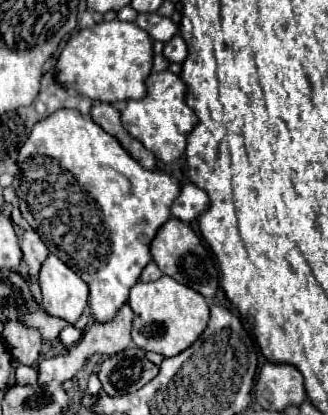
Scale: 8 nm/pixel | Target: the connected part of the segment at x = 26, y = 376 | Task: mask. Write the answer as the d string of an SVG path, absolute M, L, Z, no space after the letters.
M20 365L16 369L16 383L18 385L32 385L32 383L36 383L36 367Z

